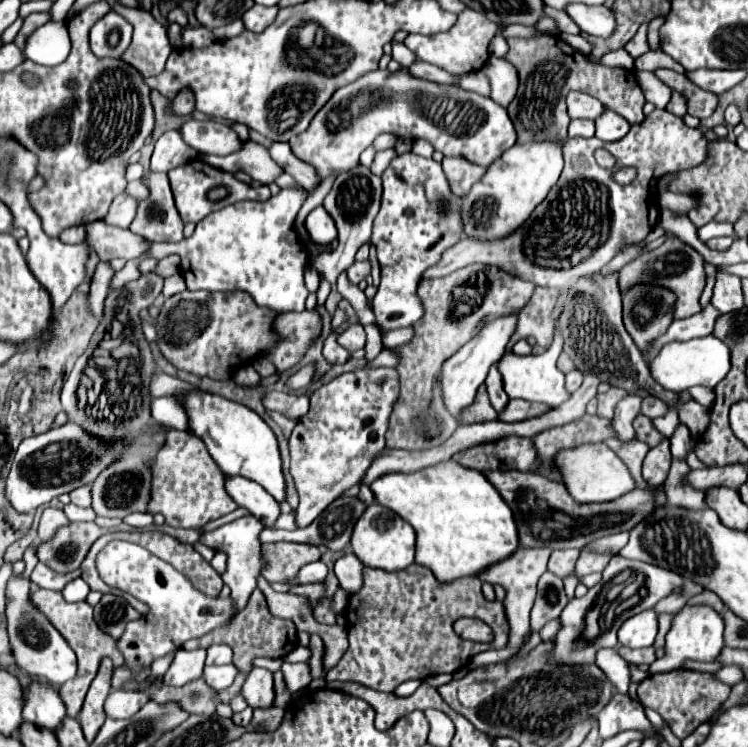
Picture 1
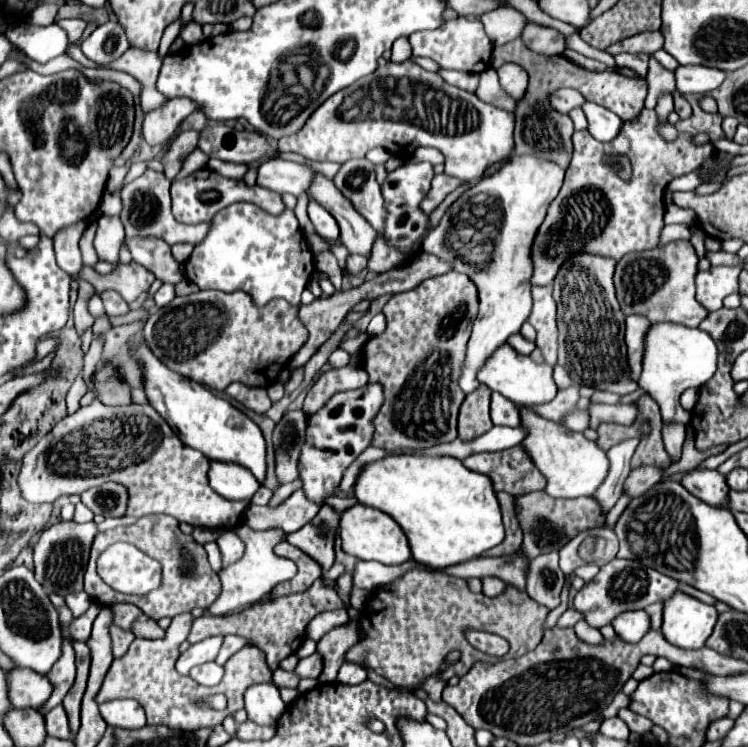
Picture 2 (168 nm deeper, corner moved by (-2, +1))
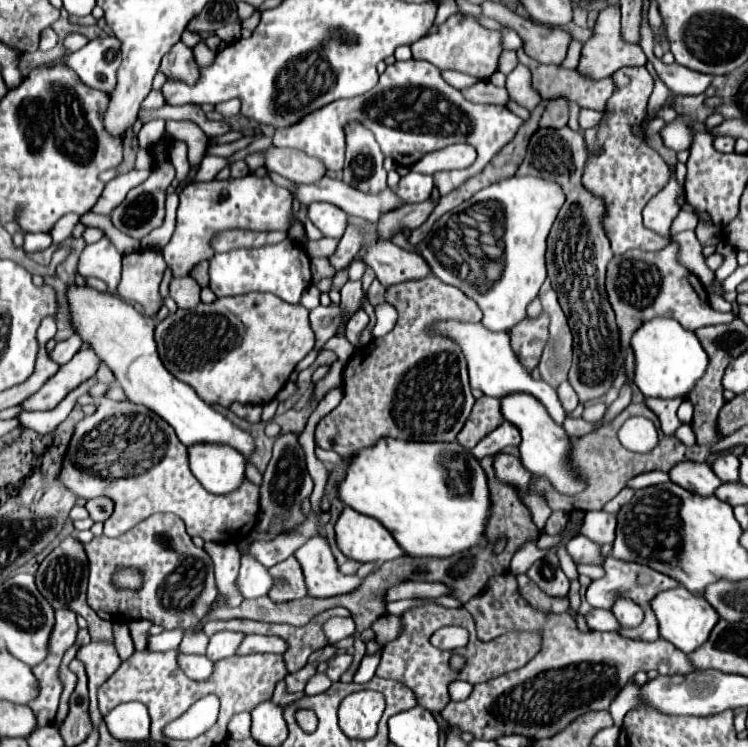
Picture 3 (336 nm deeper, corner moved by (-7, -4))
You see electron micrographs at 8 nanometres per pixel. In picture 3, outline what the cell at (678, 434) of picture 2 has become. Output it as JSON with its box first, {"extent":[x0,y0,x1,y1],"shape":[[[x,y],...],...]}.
{"extent":[646,399,682,435],"shape":[[[646,399],[646,405],[658,415],[658,419],[662,423],[660,429],[666,435],[674,435],[674,431],[682,425],[682,421],[676,415],[676,409],[678,409],[680,403],[682,403],[680,399],[668,399],[668,401],[664,401],[664,399]]]}

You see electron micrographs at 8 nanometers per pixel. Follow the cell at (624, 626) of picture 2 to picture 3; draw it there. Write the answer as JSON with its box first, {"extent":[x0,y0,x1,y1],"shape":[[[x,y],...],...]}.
{"extent":[612,599,644,629],"shape":[[[618,599],[612,607],[612,613],[614,617],[618,619],[620,627],[624,629],[630,629],[630,627],[638,627],[644,619],[644,611],[640,605],[636,605],[634,601],[630,599]]]}

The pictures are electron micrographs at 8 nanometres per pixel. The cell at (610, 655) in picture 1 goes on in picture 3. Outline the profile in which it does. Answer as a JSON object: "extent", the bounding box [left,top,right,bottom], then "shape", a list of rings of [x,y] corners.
{"extent":[558,547,578,581],"shape":[[[561,547],[558,550],[558,558],[560,561],[560,567],[568,577],[570,581],[573,581],[578,577],[577,567],[572,561],[572,558],[568,555],[566,547]]]}

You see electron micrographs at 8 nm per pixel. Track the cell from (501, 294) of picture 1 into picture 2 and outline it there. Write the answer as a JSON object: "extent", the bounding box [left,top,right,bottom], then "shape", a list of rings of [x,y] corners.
{"extent":[361,270,477,452],"shape":[[[451,270],[423,280],[409,292],[393,294],[383,306],[383,314],[387,318],[385,332],[365,342],[365,360],[361,350],[361,368],[369,374],[369,382],[383,386],[385,394],[385,402],[373,420],[375,434],[371,446],[393,452],[399,448],[423,450],[443,442],[453,442],[457,438],[457,412],[465,400],[465,394],[459,388],[459,376],[465,362],[471,324],[477,316],[477,288],[465,274]]]}

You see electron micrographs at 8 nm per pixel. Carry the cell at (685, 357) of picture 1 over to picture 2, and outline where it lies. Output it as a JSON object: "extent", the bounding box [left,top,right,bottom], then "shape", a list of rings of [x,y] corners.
{"extent":[637,322,717,424],"shape":[[[657,322],[645,334],[643,352],[643,372],[637,386],[645,390],[661,408],[663,422],[689,424],[689,412],[681,408],[679,396],[687,388],[703,386],[717,370],[717,346],[713,338],[699,328],[689,328],[673,322]]]}

